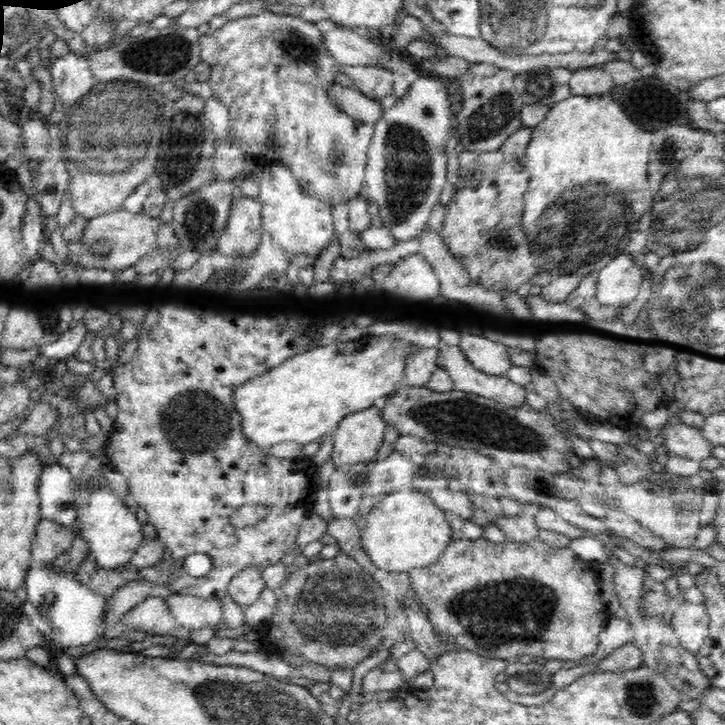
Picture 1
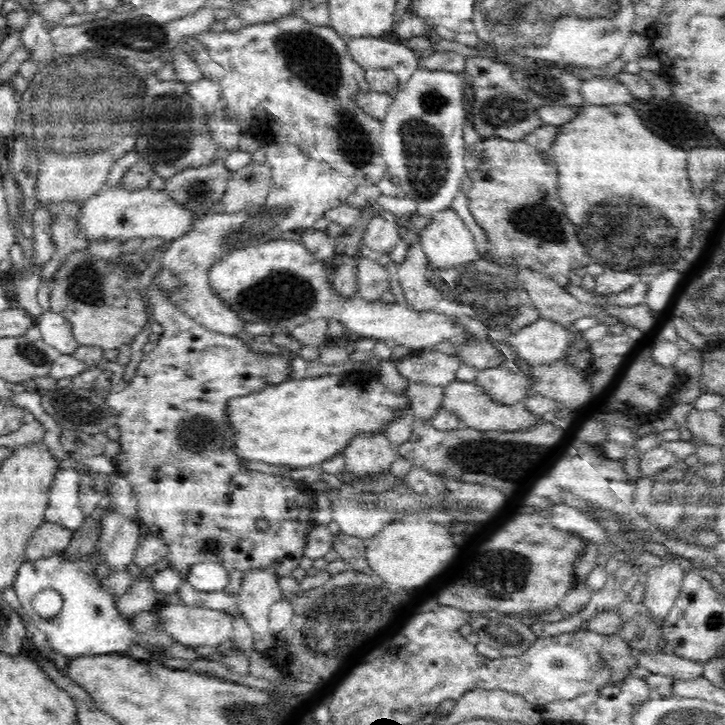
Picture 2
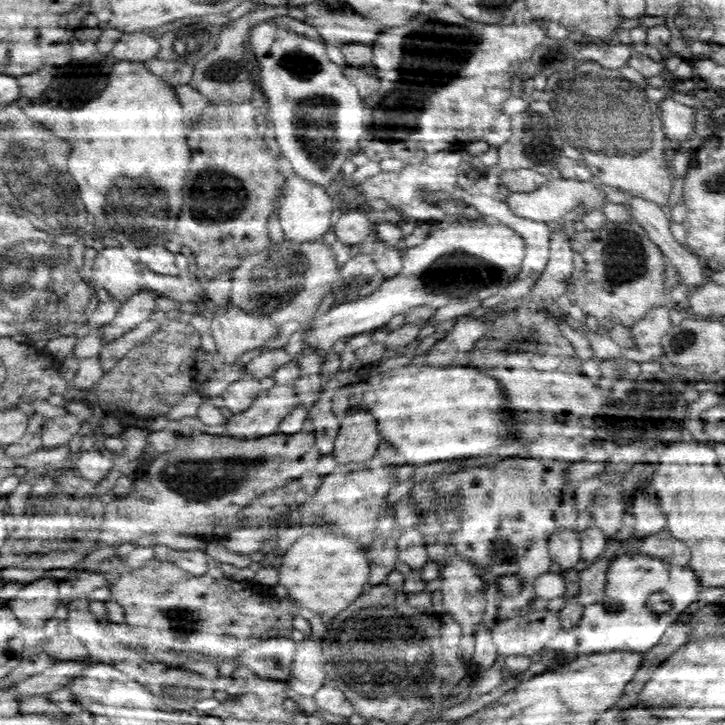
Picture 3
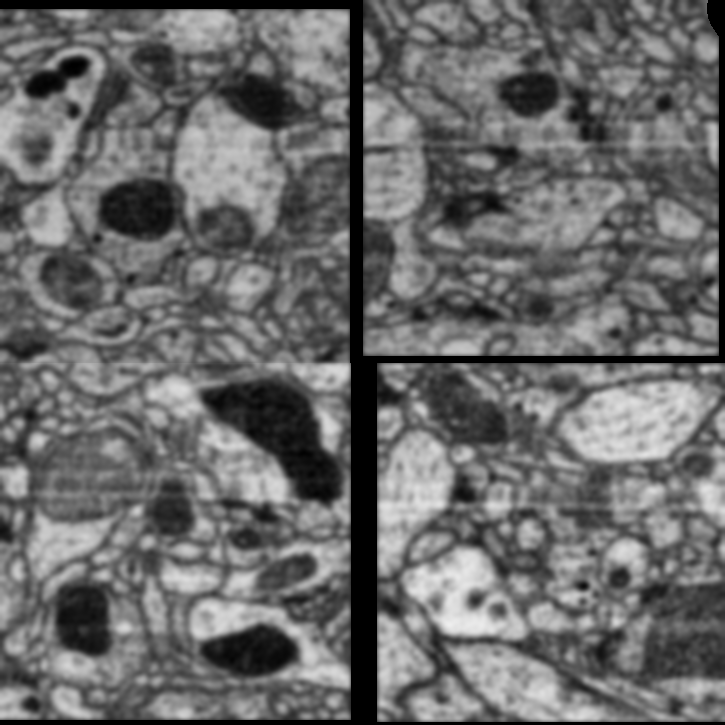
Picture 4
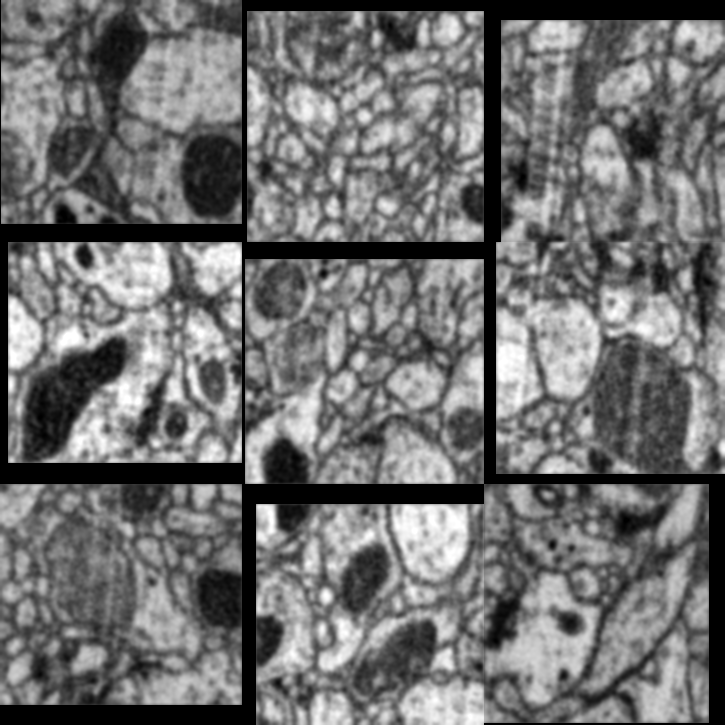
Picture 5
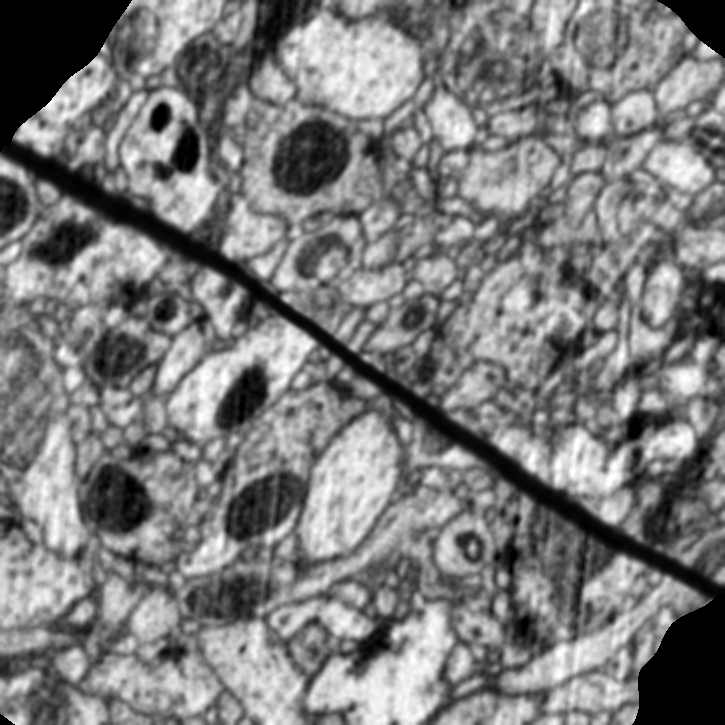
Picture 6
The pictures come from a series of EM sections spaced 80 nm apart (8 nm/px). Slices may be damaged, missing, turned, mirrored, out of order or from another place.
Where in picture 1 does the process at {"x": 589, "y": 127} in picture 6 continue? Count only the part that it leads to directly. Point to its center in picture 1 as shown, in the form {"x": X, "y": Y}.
{"x": 721, "y": 430}

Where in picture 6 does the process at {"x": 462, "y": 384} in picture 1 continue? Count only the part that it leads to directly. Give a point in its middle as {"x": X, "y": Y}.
{"x": 403, "y": 326}

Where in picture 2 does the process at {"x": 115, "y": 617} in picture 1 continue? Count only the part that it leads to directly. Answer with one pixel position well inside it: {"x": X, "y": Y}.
{"x": 142, "y": 596}

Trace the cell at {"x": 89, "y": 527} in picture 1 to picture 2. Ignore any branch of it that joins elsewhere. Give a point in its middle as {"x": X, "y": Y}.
{"x": 119, "y": 536}

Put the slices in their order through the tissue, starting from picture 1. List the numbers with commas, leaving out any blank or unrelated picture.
1, 2, 3, 4, 5, 6

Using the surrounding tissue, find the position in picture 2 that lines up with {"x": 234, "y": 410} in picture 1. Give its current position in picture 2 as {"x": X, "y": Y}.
{"x": 238, "y": 425}

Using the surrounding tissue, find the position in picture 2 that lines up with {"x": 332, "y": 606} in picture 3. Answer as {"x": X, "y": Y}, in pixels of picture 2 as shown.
{"x": 400, "y": 581}

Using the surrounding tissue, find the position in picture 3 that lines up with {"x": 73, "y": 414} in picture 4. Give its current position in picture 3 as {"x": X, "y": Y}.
{"x": 620, "y": 56}

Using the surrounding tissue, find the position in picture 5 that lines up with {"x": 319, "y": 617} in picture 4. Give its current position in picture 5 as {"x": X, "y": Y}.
{"x": 260, "y": 400}

